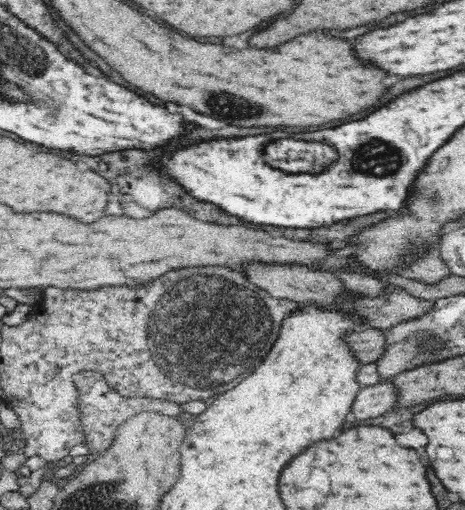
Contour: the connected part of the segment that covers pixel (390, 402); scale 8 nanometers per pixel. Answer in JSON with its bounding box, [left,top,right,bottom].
[352,380,399,420]

